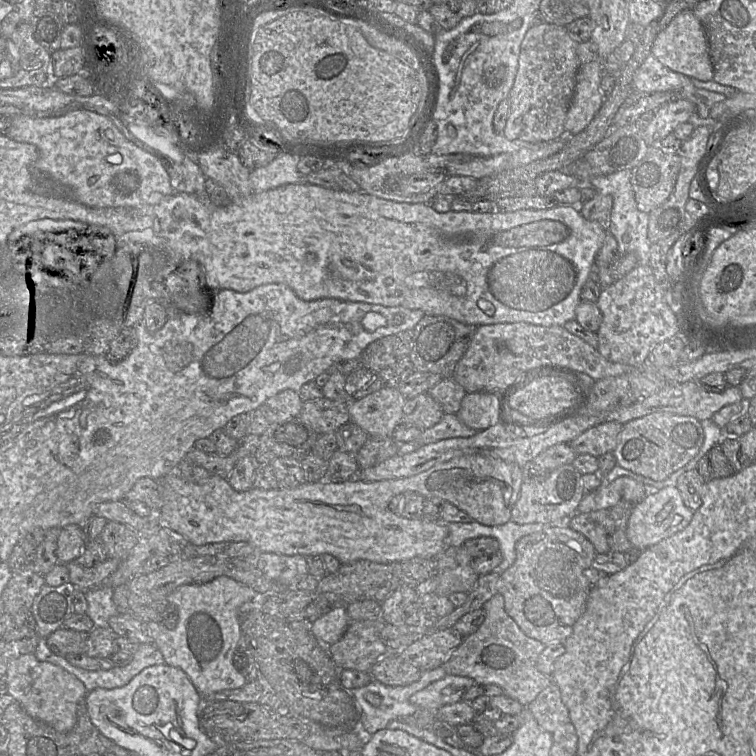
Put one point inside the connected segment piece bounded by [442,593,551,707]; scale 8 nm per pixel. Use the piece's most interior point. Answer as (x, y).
(499, 652)

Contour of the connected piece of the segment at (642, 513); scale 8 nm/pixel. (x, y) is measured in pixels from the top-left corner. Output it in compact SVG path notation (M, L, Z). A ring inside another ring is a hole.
M676 486L653 490L634 504L626 534L633 548L645 550L684 529L691 521L694 511L688 508Z

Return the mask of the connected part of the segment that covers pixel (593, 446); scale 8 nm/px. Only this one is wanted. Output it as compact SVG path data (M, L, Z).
M617 421L601 423L583 432L570 442L576 454L590 454L599 457L614 452L623 424Z

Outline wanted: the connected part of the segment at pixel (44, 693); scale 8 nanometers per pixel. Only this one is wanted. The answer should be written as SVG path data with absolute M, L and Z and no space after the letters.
M33 653L15 659L6 673L8 690L33 718L66 733L77 723L78 705L88 693L85 685L65 669L39 660Z

